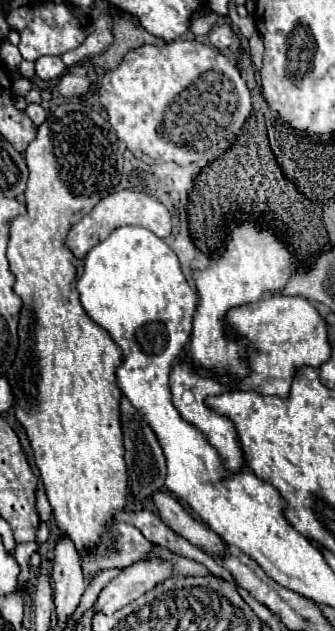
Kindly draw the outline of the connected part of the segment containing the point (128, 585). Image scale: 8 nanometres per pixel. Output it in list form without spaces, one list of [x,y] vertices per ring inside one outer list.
[[[161,559],[137,561],[127,567],[119,577],[115,577],[101,593],[95,603],[97,613],[113,615],[117,609],[123,609],[131,601],[139,599],[143,593],[151,591],[157,583],[171,577],[175,571],[171,563]]]

